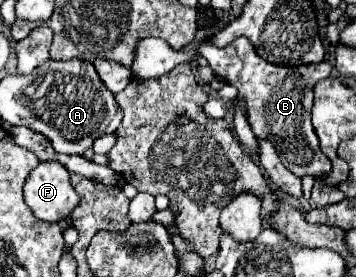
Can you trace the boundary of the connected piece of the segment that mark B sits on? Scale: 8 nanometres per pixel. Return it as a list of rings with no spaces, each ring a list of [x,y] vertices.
[[[236,38],[232,44],[224,48],[216,48],[212,44],[200,44],[190,54],[204,56],[208,60],[208,66],[214,70],[214,76],[218,76],[222,82],[238,90],[238,96],[234,98],[234,102],[244,100],[250,128],[260,140],[268,140],[276,146],[276,150],[280,152],[282,164],[292,174],[296,176],[310,174],[314,178],[320,178],[330,172],[332,164],[322,154],[318,136],[310,122],[310,108],[312,108],[312,98],[314,98],[312,88],[318,80],[324,80],[330,76],[332,66],[328,62],[292,66],[292,68],[276,66],[260,58],[248,38]]]

